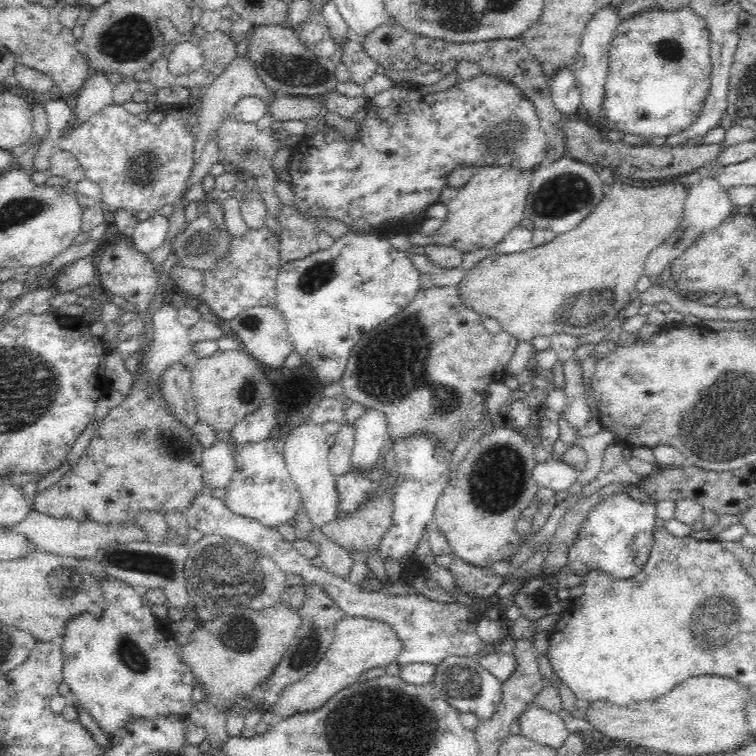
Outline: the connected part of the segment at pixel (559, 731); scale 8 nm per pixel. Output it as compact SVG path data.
M532 702L519 714L521 736L558 750L569 738L564 720Z

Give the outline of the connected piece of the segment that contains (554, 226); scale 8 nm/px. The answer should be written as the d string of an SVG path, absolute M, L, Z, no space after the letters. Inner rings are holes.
M569 155L563 156L546 165L540 164L532 174L528 196L526 196L525 216L532 220L535 228L545 228L553 232L554 235L564 234L568 230L574 230L596 208L596 205L605 195L602 191L603 185L604 183L600 181L595 166L583 163Z

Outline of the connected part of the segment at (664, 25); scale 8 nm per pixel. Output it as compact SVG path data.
M689 6L671 11L652 9L623 19L611 40L608 66L601 128L644 138L669 137L683 131L700 116L711 85L710 37L706 21Z

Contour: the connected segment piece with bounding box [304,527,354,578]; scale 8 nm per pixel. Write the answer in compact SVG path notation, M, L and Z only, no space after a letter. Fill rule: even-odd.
M314 527L312 532L309 532L309 535L304 539L316 543L316 547L318 547L317 556L322 560L323 566L336 576L342 578L348 576L350 567L354 564L349 552L329 540L322 533L321 527Z

